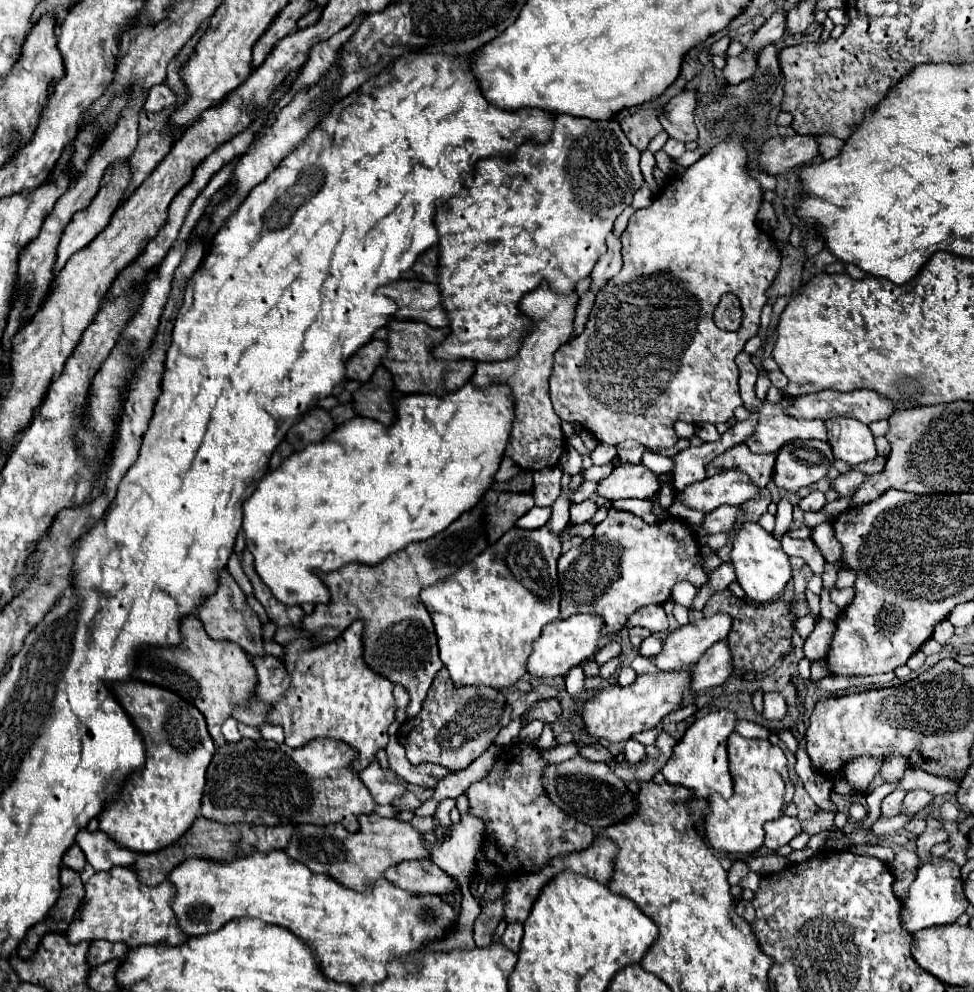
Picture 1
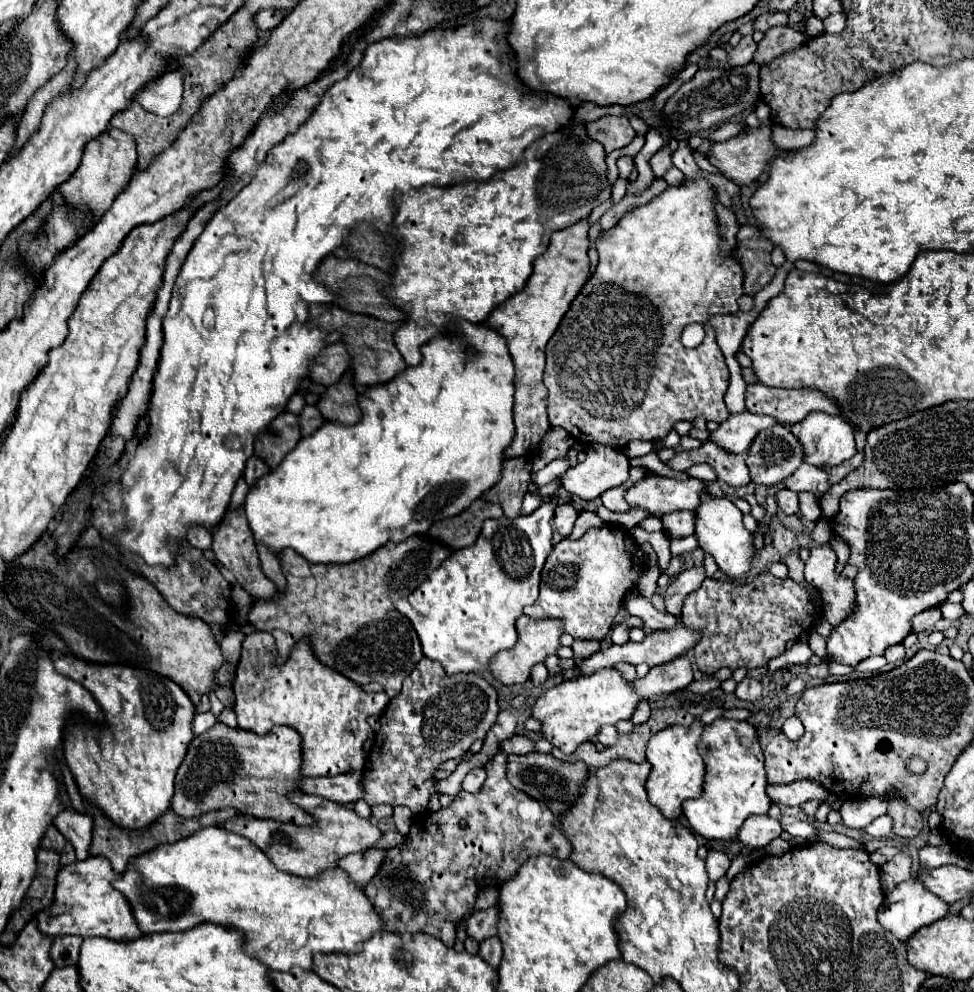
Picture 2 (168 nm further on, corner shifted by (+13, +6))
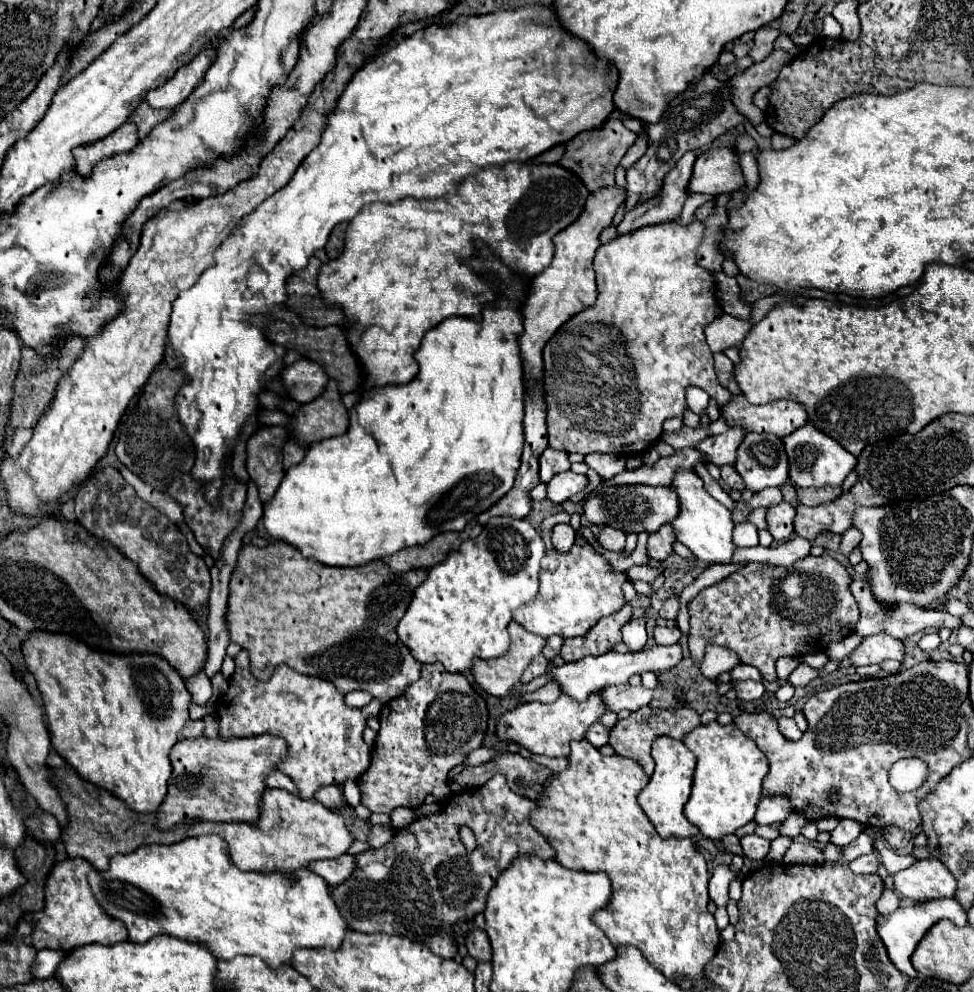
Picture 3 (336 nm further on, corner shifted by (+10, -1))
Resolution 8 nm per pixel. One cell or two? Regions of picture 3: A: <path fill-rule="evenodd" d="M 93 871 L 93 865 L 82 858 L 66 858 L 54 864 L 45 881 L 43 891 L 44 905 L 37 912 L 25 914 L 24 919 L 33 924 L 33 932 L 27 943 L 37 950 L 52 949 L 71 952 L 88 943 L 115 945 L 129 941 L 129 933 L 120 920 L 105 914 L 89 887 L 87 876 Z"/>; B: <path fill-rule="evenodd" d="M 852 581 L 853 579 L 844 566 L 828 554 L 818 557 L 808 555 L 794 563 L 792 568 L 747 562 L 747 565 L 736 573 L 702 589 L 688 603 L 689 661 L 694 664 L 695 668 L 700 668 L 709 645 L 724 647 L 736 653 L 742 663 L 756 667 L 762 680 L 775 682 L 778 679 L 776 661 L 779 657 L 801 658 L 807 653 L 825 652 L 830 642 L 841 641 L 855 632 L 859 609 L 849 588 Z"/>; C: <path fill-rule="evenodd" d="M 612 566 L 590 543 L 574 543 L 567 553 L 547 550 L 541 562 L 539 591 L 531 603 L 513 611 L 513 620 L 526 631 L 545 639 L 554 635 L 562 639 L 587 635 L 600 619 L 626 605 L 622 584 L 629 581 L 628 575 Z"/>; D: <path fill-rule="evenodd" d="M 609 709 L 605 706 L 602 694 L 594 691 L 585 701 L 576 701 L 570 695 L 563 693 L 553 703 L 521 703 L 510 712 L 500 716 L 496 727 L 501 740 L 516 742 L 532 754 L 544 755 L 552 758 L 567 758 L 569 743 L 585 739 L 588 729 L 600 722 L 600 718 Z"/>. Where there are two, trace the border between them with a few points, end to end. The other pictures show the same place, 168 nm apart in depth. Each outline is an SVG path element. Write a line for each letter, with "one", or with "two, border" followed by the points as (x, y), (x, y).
A: one
B: one
C: one
D: one

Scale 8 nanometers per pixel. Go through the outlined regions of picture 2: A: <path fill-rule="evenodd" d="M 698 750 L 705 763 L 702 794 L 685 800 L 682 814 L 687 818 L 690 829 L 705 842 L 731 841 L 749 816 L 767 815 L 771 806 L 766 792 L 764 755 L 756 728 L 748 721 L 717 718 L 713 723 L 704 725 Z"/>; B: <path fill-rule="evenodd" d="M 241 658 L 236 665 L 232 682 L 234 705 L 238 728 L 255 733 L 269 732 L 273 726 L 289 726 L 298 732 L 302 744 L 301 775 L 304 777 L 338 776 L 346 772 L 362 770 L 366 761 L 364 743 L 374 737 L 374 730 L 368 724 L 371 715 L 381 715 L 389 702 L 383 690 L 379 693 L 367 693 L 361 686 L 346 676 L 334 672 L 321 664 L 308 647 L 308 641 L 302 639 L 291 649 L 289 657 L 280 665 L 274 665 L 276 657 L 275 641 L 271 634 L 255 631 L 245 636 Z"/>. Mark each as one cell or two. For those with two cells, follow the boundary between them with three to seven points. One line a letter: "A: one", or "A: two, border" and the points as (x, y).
A: one
B: one

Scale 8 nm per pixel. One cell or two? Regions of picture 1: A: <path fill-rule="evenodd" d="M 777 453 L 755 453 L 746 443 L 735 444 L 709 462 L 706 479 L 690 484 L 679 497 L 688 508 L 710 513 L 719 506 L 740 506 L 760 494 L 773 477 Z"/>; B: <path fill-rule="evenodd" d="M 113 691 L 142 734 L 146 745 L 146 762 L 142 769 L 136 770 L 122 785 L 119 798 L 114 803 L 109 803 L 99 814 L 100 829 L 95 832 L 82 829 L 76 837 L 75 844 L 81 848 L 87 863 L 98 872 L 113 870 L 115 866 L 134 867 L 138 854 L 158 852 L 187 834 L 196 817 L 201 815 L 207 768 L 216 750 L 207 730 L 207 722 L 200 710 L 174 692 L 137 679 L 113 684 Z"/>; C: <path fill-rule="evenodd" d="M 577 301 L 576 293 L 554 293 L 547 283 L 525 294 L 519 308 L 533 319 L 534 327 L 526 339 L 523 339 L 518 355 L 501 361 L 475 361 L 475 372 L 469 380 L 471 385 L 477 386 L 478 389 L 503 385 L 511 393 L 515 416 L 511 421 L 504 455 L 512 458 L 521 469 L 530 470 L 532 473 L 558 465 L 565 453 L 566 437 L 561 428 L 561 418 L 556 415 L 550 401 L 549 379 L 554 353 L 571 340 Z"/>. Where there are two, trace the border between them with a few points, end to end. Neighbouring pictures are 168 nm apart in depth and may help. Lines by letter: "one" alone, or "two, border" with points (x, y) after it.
A: two, border (707, 477), (725, 469), (738, 468), (747, 473), (760, 488)
B: two, border (99, 830), (103, 831), (118, 844), (133, 851), (136, 855)
C: one

